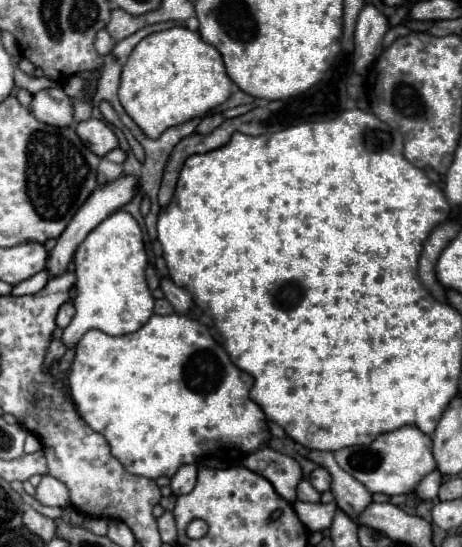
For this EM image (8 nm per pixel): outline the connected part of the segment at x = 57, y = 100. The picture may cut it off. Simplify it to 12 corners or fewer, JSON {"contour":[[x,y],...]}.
{"contour":[[60,88],[34,94],[32,114],[50,126],[74,124],[74,106]]}

